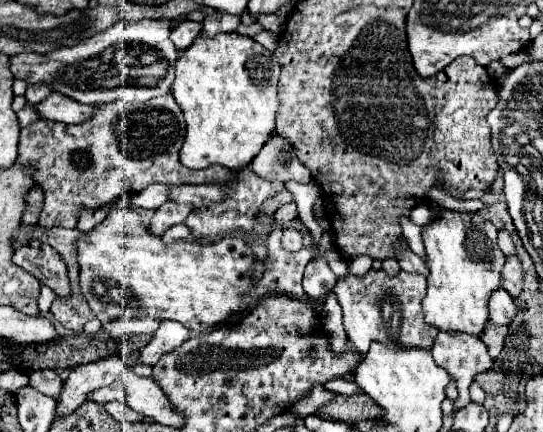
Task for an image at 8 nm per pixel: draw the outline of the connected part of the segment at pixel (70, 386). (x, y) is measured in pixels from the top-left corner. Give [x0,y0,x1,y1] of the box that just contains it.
[56,354,128,416]

